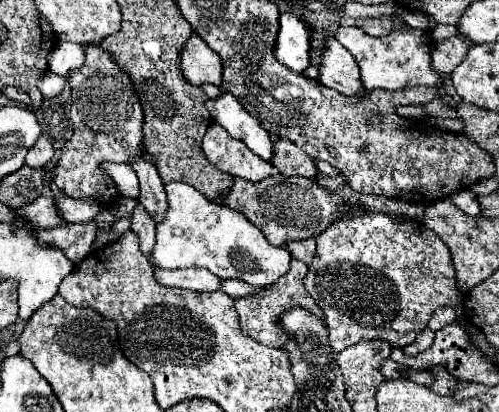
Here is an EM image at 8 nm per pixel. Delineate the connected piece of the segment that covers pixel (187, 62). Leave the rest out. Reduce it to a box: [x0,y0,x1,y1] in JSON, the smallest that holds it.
[182,35,222,85]

